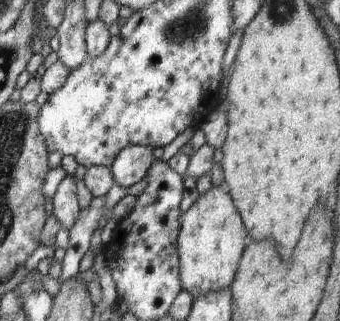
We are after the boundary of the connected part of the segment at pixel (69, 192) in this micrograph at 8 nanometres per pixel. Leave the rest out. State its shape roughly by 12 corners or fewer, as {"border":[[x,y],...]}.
{"border":[[67,175],[53,197],[53,214],[71,230],[79,216],[74,176]]}

